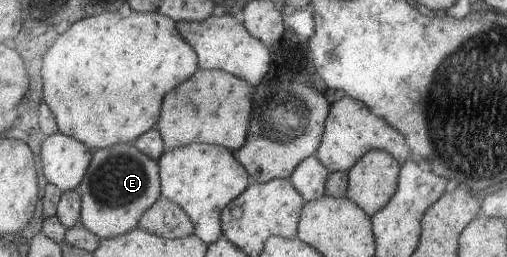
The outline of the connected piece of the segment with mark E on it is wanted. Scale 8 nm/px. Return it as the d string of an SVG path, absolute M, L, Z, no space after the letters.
M133 143L94 150L90 170L78 190L82 194L80 224L101 240L122 236L138 229L143 214L162 198L159 161L144 154Z

